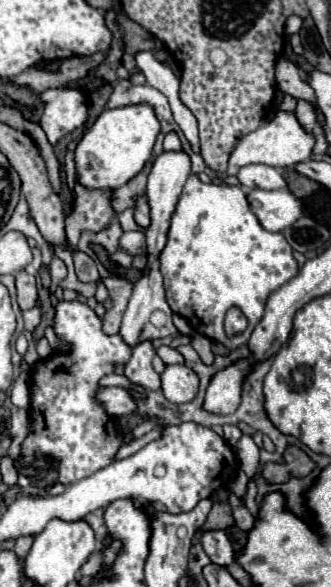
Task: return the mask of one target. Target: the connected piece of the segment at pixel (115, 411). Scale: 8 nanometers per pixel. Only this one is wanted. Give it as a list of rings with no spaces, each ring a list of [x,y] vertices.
[[[100,387],[96,391],[96,401],[104,407],[104,411],[110,417],[128,415],[136,407],[130,393],[126,389],[122,389],[122,387]]]

